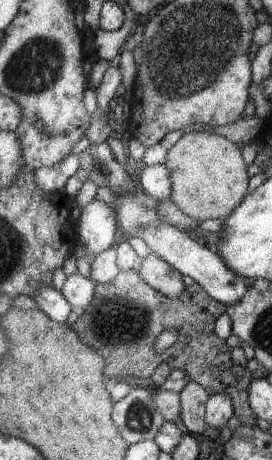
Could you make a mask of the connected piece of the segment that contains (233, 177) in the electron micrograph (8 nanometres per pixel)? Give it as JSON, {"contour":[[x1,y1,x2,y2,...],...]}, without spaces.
{"contour":[[207,131,182,134,167,150,164,162,170,172,170,200,195,222,228,216,245,196,247,170,239,148,225,137]]}

